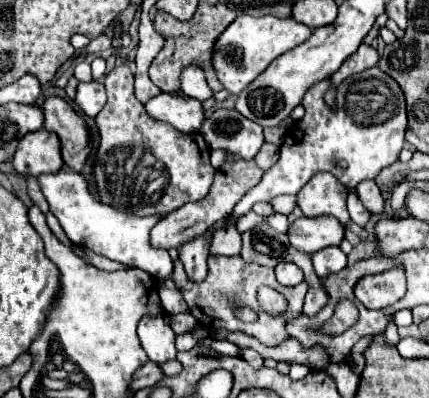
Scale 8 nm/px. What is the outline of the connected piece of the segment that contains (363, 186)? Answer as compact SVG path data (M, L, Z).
M362 181L358 187L358 197L362 201L362 205L372 213L372 215L380 215L384 213L384 197L378 189L378 185L374 181Z

